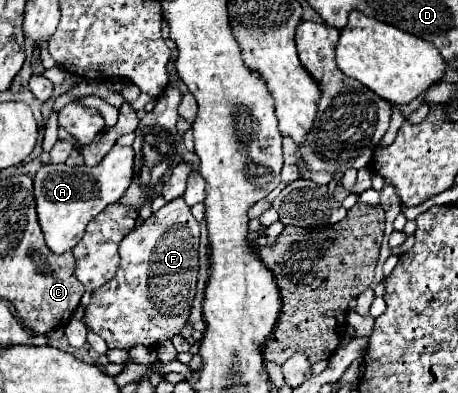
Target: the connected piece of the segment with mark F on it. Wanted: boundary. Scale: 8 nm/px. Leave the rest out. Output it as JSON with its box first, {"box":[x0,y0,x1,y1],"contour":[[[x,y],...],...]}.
{"box":[84,197,200,349],"contour":[[[184,197],[166,203],[160,211],[152,213],[142,225],[134,227],[120,241],[120,265],[108,283],[92,293],[92,301],[86,307],[84,323],[90,331],[100,335],[110,349],[130,349],[138,343],[146,347],[158,347],[164,339],[172,339],[188,323],[188,315],[194,301],[194,289],[198,279],[198,239],[200,223],[192,217]]]}

